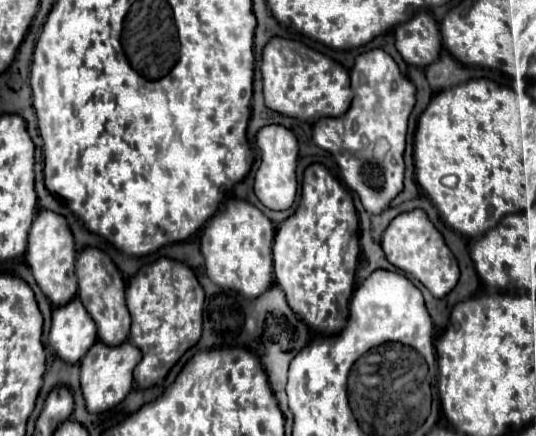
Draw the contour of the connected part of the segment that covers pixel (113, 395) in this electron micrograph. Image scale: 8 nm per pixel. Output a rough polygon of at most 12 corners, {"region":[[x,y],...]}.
{"region":[[97,341],[81,361],[89,413],[109,411],[133,389],[139,349]]}

